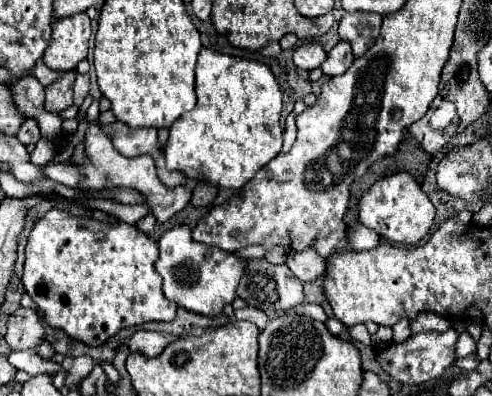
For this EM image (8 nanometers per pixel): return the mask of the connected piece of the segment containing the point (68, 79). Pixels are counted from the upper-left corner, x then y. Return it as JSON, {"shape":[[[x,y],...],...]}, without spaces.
{"shape":[[[74,71],[62,73],[52,85],[46,87],[46,111],[50,113],[60,113],[66,107],[72,105],[72,87],[74,87]]]}

